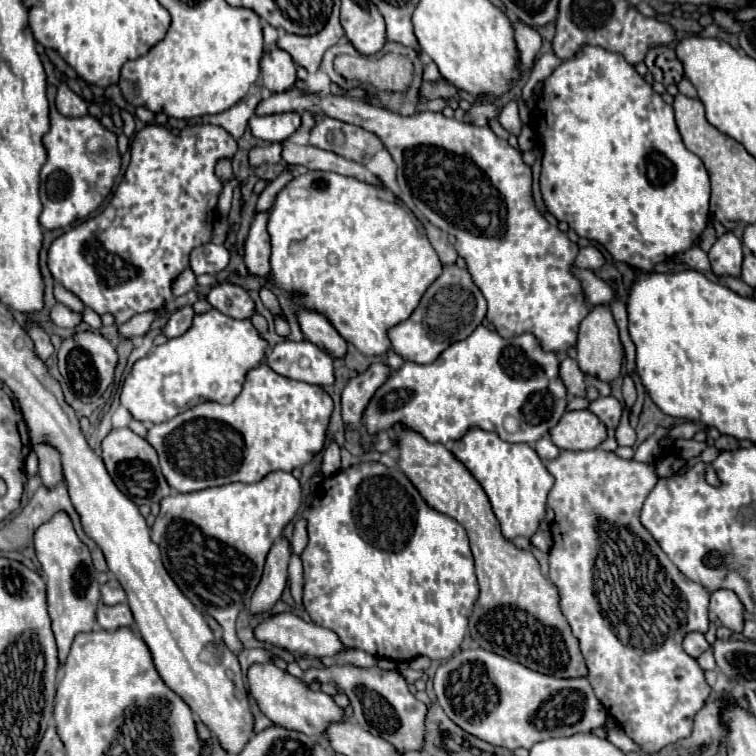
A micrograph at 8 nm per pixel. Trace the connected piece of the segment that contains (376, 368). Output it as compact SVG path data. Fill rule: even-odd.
M375 362L365 372L347 382L341 394L341 414L347 428L355 428L357 424L361 424L361 412L365 410L365 404L369 404L375 390L385 384L391 372L393 368L389 364Z

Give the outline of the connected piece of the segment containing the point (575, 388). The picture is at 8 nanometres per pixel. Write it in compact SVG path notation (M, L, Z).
M569 356L561 358L559 376L561 376L569 396L585 396L585 376L573 358L569 358Z

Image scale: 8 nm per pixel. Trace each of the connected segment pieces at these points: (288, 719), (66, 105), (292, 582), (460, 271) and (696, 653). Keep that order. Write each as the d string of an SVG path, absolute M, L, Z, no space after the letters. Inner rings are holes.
M253 664L247 670L247 688L259 710L275 724L289 730L305 732L307 736L317 736L321 742L325 742L325 728L331 722L343 720L343 710L331 700L329 694L311 690L301 678L291 676L287 670L281 670L275 664Z
M61 84L57 88L57 110L63 116L85 116L87 114L87 104L81 96L77 96L67 84Z
M297 554L291 556L291 564L289 564L289 588L291 588L295 604L301 606L301 600L303 600L303 562L301 562L301 556L297 556Z
M451 264L443 266L443 274L425 290L413 314L407 320L399 322L397 326L389 328L387 334L391 340L391 348L403 360L411 360L417 364L431 364L453 342L465 340L483 322L485 314L487 314L485 298L471 280L467 268Z
M691 632L691 634L687 634L685 640L683 640L683 650L685 650L691 658L699 658L707 648L709 648L709 644L707 644L707 640L705 640L705 636L703 636L701 632Z

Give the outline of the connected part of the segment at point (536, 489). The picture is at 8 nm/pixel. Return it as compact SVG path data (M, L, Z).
M471 428L453 444L451 452L489 496L503 536L507 540L513 540L515 536L531 538L545 516L547 494L553 486L553 476L549 476L537 452L533 452L529 444L509 444L503 442L495 432L485 432L479 428Z

